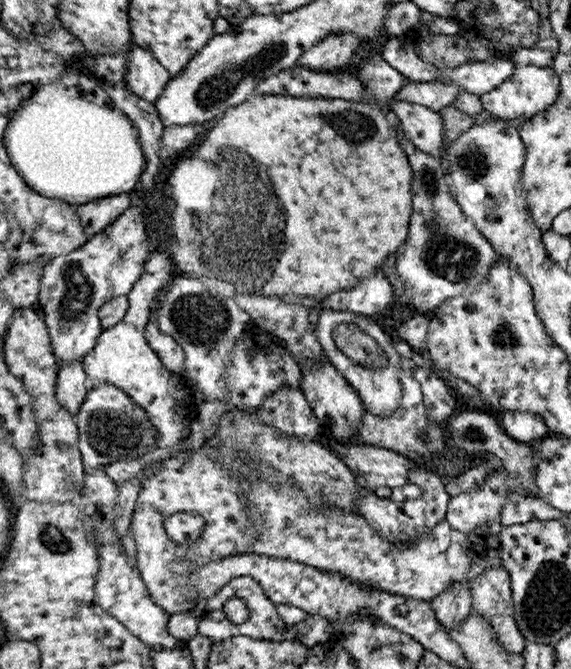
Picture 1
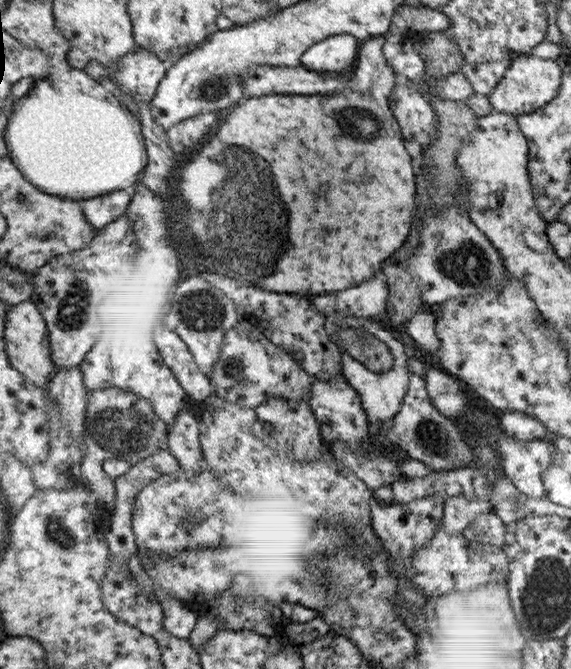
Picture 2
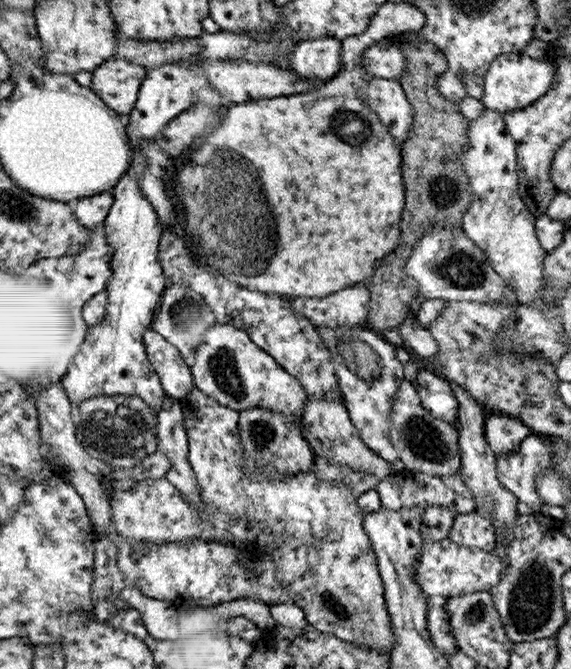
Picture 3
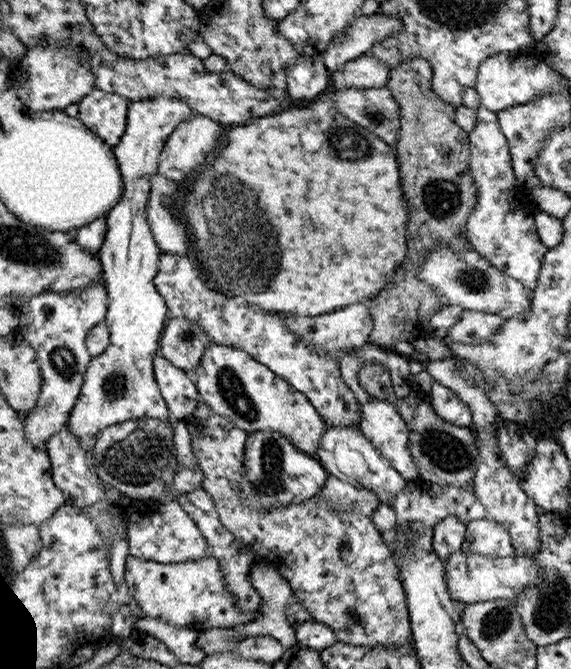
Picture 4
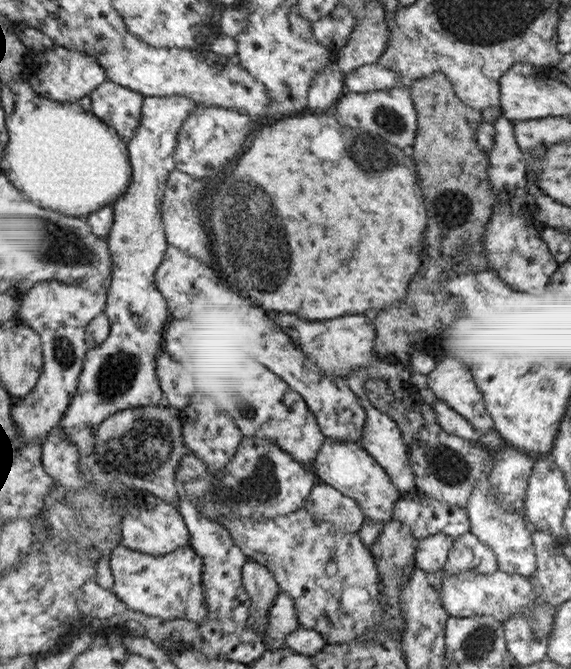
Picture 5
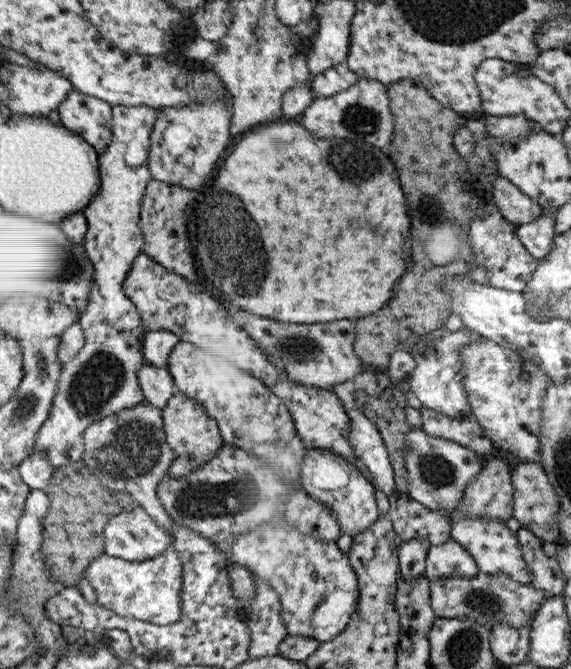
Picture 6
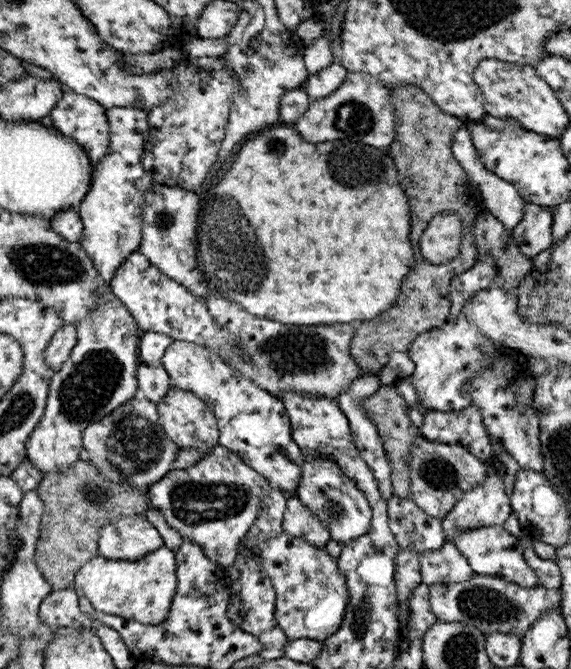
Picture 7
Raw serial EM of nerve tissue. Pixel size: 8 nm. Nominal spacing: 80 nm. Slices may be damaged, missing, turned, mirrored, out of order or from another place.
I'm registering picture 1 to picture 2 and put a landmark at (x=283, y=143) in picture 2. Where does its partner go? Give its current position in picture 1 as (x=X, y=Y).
(x=277, y=147)

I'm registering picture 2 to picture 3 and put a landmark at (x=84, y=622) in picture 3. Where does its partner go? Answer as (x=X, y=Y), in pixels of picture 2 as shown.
(x=93, y=620)

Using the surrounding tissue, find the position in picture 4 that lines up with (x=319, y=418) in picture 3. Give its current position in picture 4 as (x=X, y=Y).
(x=334, y=432)

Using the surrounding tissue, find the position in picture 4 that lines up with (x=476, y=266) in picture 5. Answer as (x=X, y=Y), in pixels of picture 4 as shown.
(x=465, y=253)

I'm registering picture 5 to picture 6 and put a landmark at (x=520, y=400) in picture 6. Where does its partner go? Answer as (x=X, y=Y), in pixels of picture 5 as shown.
(x=536, y=402)

